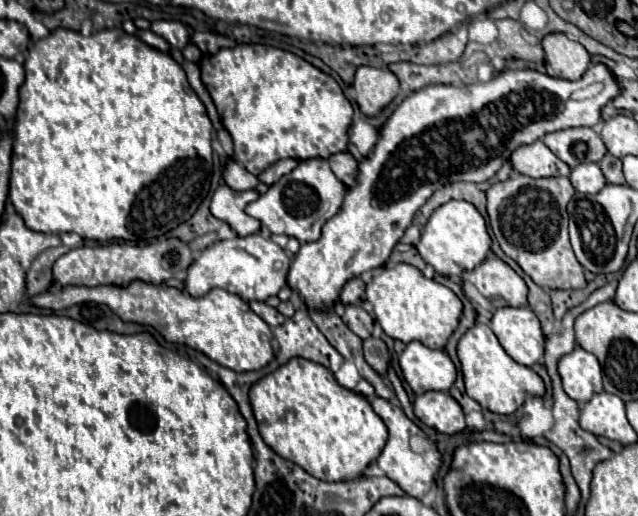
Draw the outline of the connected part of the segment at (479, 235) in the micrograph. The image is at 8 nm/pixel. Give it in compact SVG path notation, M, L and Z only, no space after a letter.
M452 200L446 202L444 206L438 206L432 212L430 220L422 228L422 236L416 250L426 264L434 266L438 274L460 276L464 270L476 268L486 258L486 254L490 252L490 242L492 240L488 236L486 220L482 218L482 214L470 202Z

